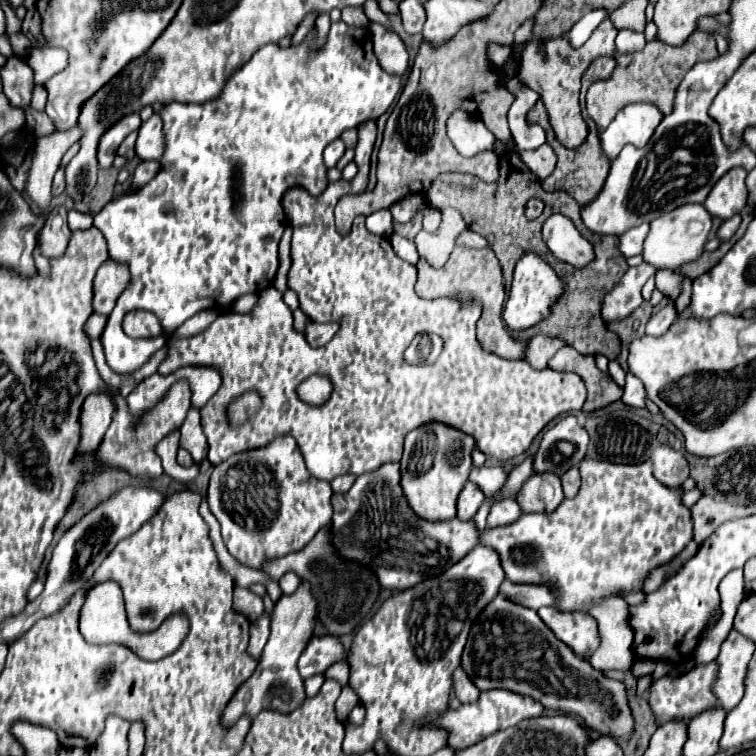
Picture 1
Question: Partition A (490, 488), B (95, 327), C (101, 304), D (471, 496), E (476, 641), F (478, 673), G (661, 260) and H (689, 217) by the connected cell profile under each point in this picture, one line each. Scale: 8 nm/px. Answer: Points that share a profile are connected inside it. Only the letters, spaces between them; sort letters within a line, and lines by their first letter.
A
B
C
D
E F
G H

